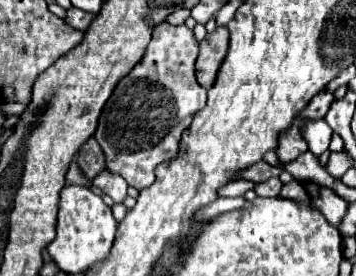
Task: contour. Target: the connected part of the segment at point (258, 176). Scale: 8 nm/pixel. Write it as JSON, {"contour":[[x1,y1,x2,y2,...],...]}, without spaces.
{"contour":[[257,161,257,165,253,165,253,169,245,169,245,173,241,173,241,179,261,183,261,181,267,181,269,177,273,177,273,175,279,175,279,173,281,173,279,167,271,167,265,161]]}

